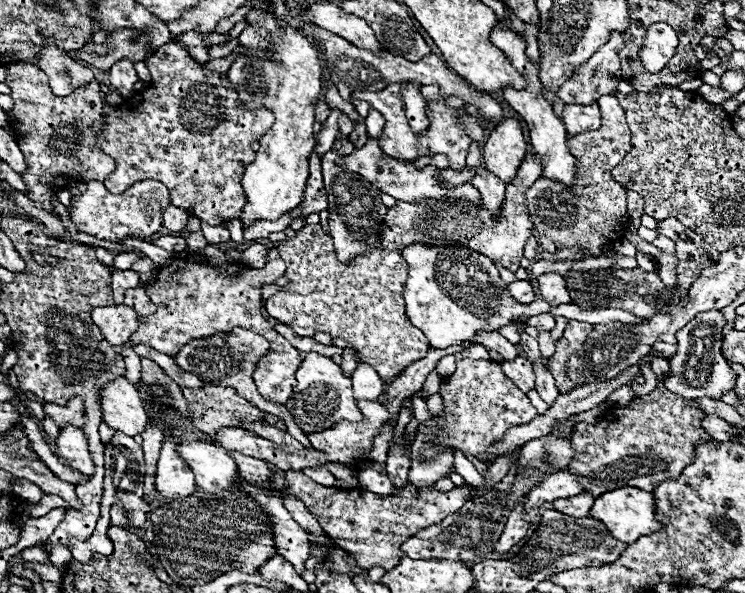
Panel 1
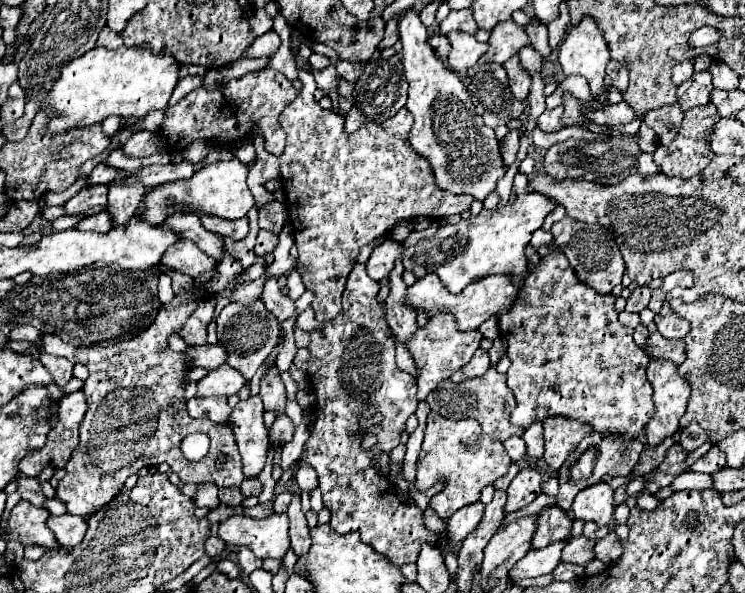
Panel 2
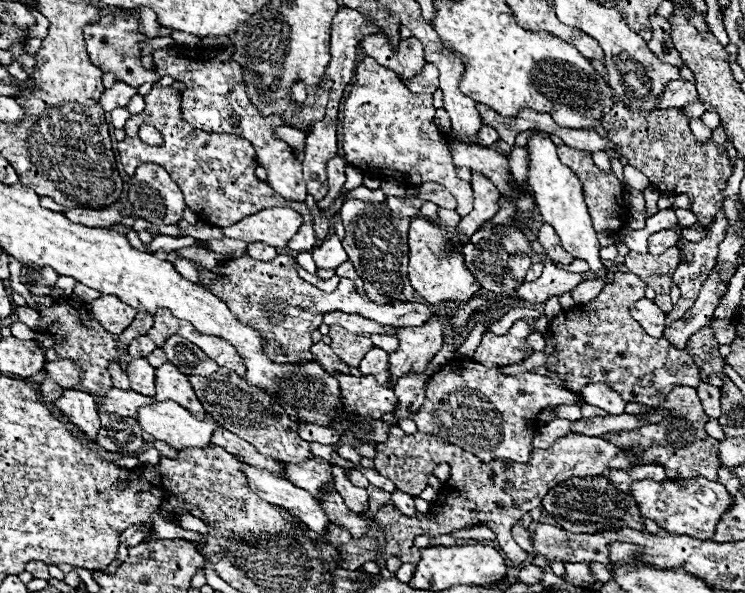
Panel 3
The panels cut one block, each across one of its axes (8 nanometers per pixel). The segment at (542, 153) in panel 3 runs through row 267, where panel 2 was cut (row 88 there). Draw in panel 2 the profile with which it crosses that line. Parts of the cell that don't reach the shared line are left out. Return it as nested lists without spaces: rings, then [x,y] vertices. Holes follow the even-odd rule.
[[[584,16],[582,22],[566,34],[558,48],[558,60],[564,76],[580,74],[588,80],[592,98],[604,94],[604,76],[610,52],[594,20]]]

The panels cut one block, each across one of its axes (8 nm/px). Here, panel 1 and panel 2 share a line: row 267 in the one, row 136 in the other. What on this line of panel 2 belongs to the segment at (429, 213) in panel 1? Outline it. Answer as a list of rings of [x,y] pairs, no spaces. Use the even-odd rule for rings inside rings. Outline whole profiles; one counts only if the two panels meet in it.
[[[300,66],[296,68],[298,78],[302,80],[302,90],[280,114],[280,126],[286,132],[286,148],[280,156],[280,180],[286,196],[284,206],[294,228],[294,244],[298,248],[296,266],[306,290],[314,292],[314,302],[310,306],[316,312],[316,320],[324,322],[342,312],[340,298],[344,292],[346,276],[350,274],[362,246],[382,234],[388,234],[394,224],[404,218],[414,220],[416,216],[428,216],[434,220],[446,214],[462,214],[470,208],[472,196],[456,196],[436,184],[430,162],[424,156],[418,156],[408,142],[412,114],[406,108],[398,110],[398,114],[384,124],[366,124],[354,134],[344,134],[344,118],[332,110],[320,108],[320,104],[314,100],[316,82],[312,74]],[[508,130],[508,134],[504,136],[504,140],[498,142],[498,146],[500,146],[500,156],[502,156],[502,162],[504,162],[504,168],[510,168],[510,166],[516,162],[518,138],[520,138],[520,132],[518,132],[518,130]]]

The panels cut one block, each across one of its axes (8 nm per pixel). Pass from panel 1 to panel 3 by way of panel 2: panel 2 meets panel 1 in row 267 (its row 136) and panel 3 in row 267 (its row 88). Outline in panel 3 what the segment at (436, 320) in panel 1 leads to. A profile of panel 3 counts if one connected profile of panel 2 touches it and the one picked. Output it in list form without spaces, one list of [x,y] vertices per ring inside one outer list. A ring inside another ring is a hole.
[[[416,216],[410,222],[408,230],[409,262],[408,278],[412,288],[420,298],[424,298],[428,304],[446,304],[446,302],[466,302],[470,300],[478,290],[480,284],[470,274],[470,270],[464,266],[462,252],[454,248],[462,248],[460,244],[452,246],[452,236],[438,224],[430,222],[428,218]]]

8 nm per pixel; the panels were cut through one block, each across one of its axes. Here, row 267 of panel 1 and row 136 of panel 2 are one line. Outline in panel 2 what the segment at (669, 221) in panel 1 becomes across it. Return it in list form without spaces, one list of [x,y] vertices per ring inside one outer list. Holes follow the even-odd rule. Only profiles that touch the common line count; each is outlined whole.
[[[712,102],[686,112],[676,140],[670,146],[664,146],[654,152],[654,162],[660,166],[660,172],[666,176],[676,176],[676,178],[684,178],[684,180],[700,174],[714,158],[714,152],[710,150],[710,134],[718,120],[720,120],[720,116]]]

